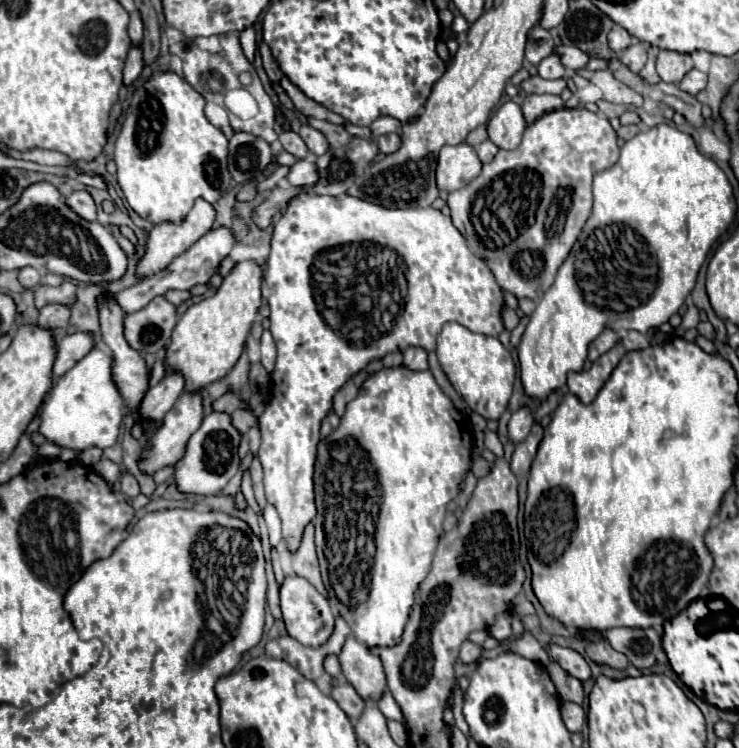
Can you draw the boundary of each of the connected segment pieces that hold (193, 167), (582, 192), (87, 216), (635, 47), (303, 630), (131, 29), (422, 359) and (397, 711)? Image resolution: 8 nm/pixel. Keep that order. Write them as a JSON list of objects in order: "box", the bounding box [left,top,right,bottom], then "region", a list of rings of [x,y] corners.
[{"box":[114,70,232,224],"region":[[[172,70],[154,72],[148,78],[148,82],[136,88],[132,96],[120,136],[116,140],[114,152],[114,162],[118,166],[116,178],[130,208],[136,210],[142,218],[150,220],[152,224],[166,220],[182,222],[186,212],[190,212],[190,208],[194,206],[196,198],[202,196],[204,200],[210,200],[214,204],[230,188],[232,176],[226,164],[228,138],[222,134],[222,130],[218,130],[208,122],[204,106],[206,106],[204,96],[198,90],[194,90],[184,76]]]},{"box":[448,108,620,300],"region":[[[562,108],[562,110],[554,110],[554,112],[548,112],[546,116],[538,118],[534,124],[528,124],[526,130],[524,130],[524,138],[522,138],[522,144],[516,148],[516,150],[500,150],[492,162],[484,164],[482,166],[482,172],[478,178],[474,178],[470,184],[466,184],[464,188],[460,190],[454,190],[448,194],[448,206],[452,210],[452,220],[456,224],[456,228],[464,234],[468,246],[472,248],[472,252],[482,258],[488,268],[494,272],[496,276],[496,282],[500,284],[502,290],[506,292],[512,292],[516,298],[530,298],[530,300],[538,300],[542,296],[542,292],[546,288],[550,288],[550,284],[554,282],[556,278],[556,272],[558,268],[562,266],[562,262],[566,260],[568,252],[572,250],[574,242],[578,240],[586,220],[590,218],[592,214],[592,178],[594,174],[606,170],[606,168],[612,168],[616,162],[618,162],[618,156],[620,156],[620,148],[618,148],[618,134],[616,130],[610,126],[610,122],[586,108]]]},{"box":[66,190,96,222],"region":[[[82,190],[82,192],[70,194],[70,196],[66,198],[66,204],[68,204],[70,210],[76,212],[80,218],[84,218],[84,220],[88,220],[88,222],[96,220],[96,204],[94,204],[94,200],[92,200],[92,196],[90,196],[88,192]]]},{"box":[618,42,646,72],"region":[[[642,42],[632,44],[630,48],[626,48],[624,52],[620,52],[618,60],[630,70],[630,72],[640,72],[642,66],[646,64],[646,48],[642,46]]]},{"box":[280,576,334,648],"region":[[[286,576],[284,584],[280,588],[280,606],[282,606],[282,616],[284,616],[288,636],[298,640],[300,644],[310,646],[310,648],[318,648],[332,636],[334,616],[332,616],[330,604],[308,580],[302,580],[298,576],[296,578]]]},{"box":[128,12,142,44],"region":[[[130,12],[130,24],[128,24],[128,34],[132,38],[132,44],[140,44],[142,40],[142,18],[140,12]]]},{"box":[404,348,428,372],"region":[[[408,348],[404,352],[404,366],[414,372],[428,370],[428,354],[422,348]]]},{"box":[376,692,406,724],"region":[[[384,692],[382,700],[380,700],[376,706],[380,708],[380,712],[382,712],[386,718],[390,718],[390,720],[398,720],[398,722],[406,724],[406,716],[402,714],[402,708],[396,704],[396,700],[392,698],[390,692]]]}]

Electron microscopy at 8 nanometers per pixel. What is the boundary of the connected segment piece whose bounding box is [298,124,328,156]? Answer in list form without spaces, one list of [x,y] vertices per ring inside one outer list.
[[[304,124],[298,134],[300,134],[300,138],[306,142],[308,150],[310,150],[314,156],[320,156],[320,154],[324,154],[324,152],[328,150],[328,140],[326,140],[324,134],[318,132],[316,128]]]

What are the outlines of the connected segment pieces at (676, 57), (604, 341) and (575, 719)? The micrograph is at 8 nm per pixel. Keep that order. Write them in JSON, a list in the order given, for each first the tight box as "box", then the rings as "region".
[{"box":[656,50,694,84],"region":[[[660,50],[658,54],[658,62],[656,62],[656,70],[660,80],[670,82],[670,84],[678,84],[686,72],[690,72],[694,68],[694,62],[688,54],[678,54],[678,52],[670,52],[670,50]]]},{"box":[588,330,620,362],"region":[[[604,330],[592,344],[588,350],[588,358],[594,362],[598,356],[606,354],[610,348],[614,348],[620,342],[620,336],[614,330]]]},{"box":[562,702,584,732],"region":[[[562,702],[562,720],[564,720],[564,726],[568,728],[568,732],[582,732],[582,726],[584,726],[584,710],[578,706],[578,704],[572,704],[572,702]]]}]

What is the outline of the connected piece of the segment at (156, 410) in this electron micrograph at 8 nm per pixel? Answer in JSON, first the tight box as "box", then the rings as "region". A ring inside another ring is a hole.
{"box":[140,372,184,422],"region":[[[166,372],[158,386],[150,388],[140,404],[140,414],[144,418],[160,422],[164,414],[174,406],[178,396],[184,392],[184,376],[176,372]]]}

